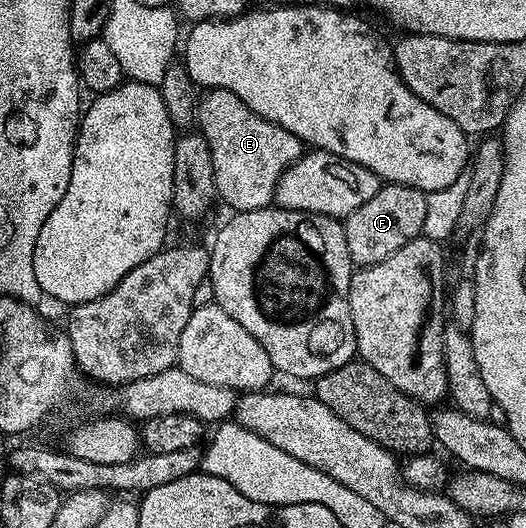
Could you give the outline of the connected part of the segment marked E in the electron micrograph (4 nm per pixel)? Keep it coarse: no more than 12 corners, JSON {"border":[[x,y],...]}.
{"border":[[224,88],[202,93],[197,128],[216,197],[268,207],[305,151],[285,126]]}

